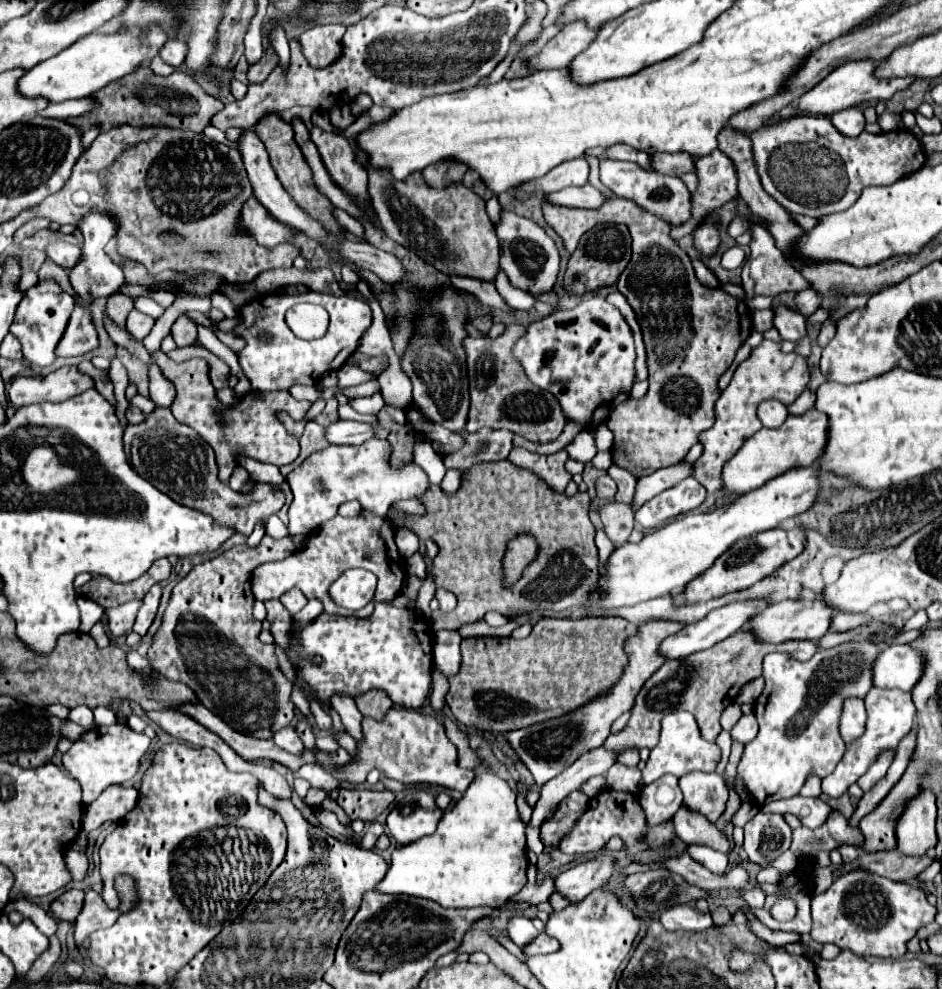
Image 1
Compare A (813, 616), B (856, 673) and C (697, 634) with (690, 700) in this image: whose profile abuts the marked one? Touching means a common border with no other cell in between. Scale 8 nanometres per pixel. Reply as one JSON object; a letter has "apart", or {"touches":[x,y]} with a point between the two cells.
{"A":{"touches":[780,642]},"B":{"touches":[787,654]},"C":{"touches":[703,650]}}

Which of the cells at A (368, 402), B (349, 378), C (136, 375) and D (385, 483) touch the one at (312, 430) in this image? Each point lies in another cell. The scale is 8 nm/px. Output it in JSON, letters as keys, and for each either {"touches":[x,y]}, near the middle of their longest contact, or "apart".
{"A":"apart","B":"apart","C":"apart","D":{"touches":[317,451]}}

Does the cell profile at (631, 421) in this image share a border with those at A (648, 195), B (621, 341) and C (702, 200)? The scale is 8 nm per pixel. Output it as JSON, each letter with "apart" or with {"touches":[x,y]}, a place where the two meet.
{"A":{"touches":[644,210]},"B":{"touches":[614,409]},"C":{"touches":[671,237]}}

